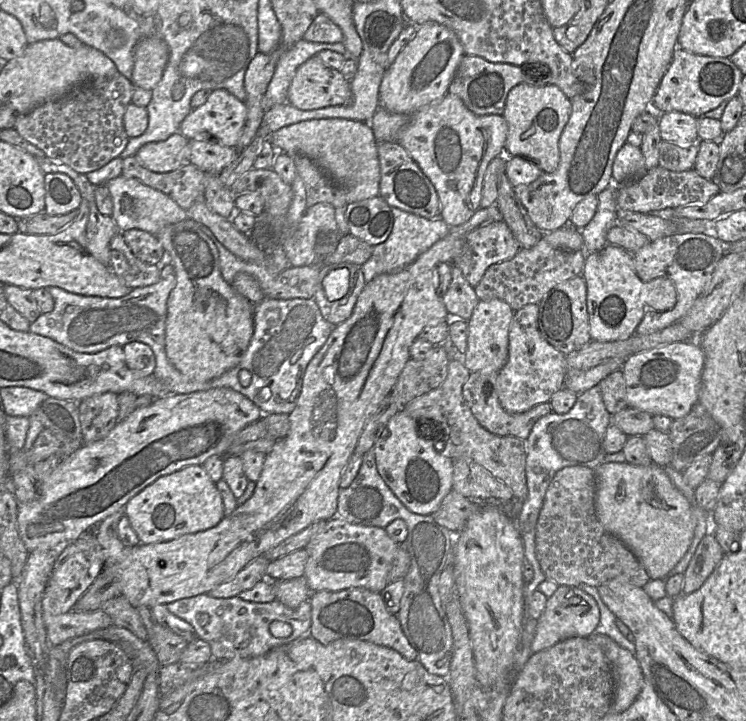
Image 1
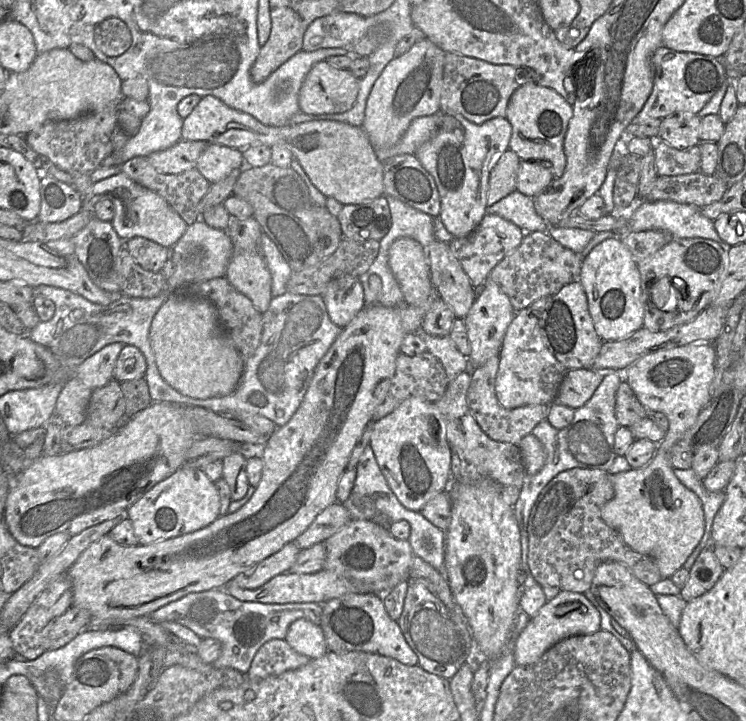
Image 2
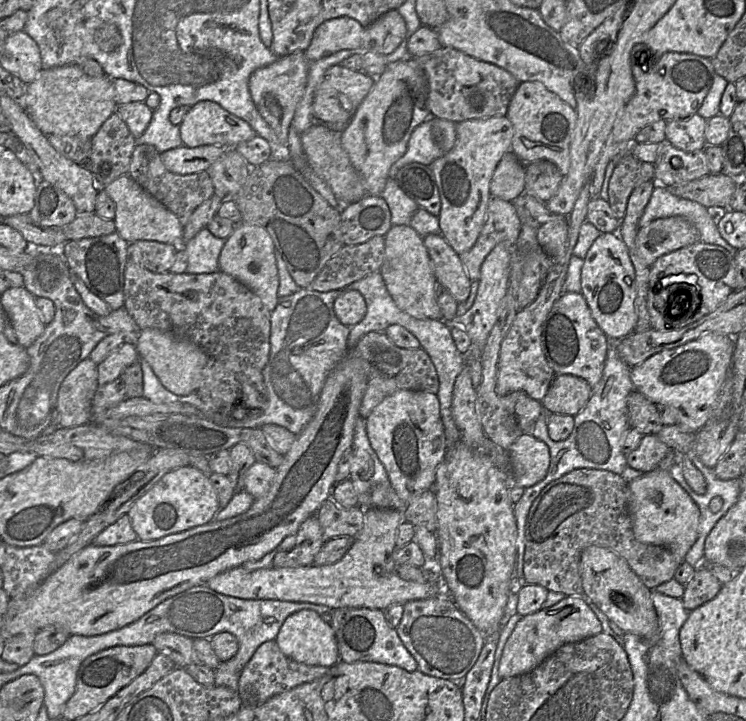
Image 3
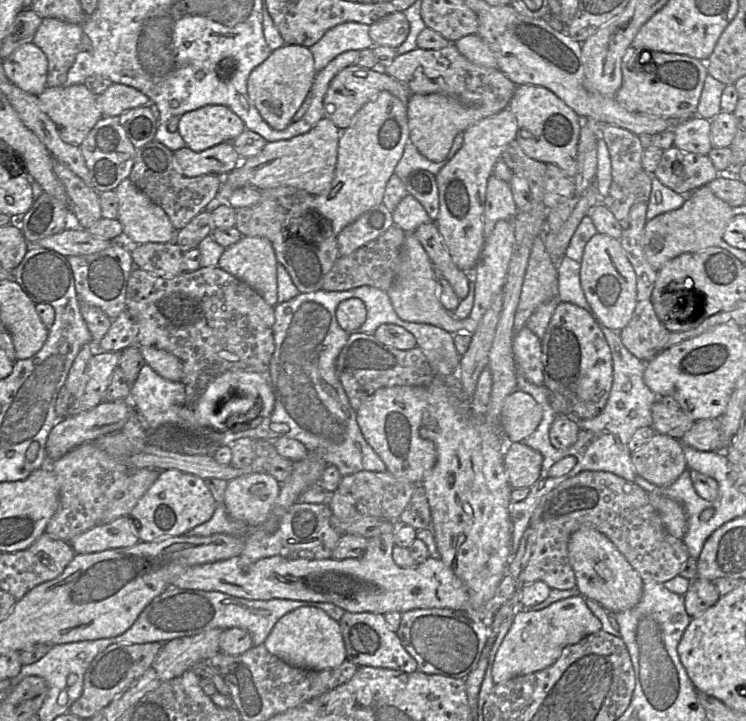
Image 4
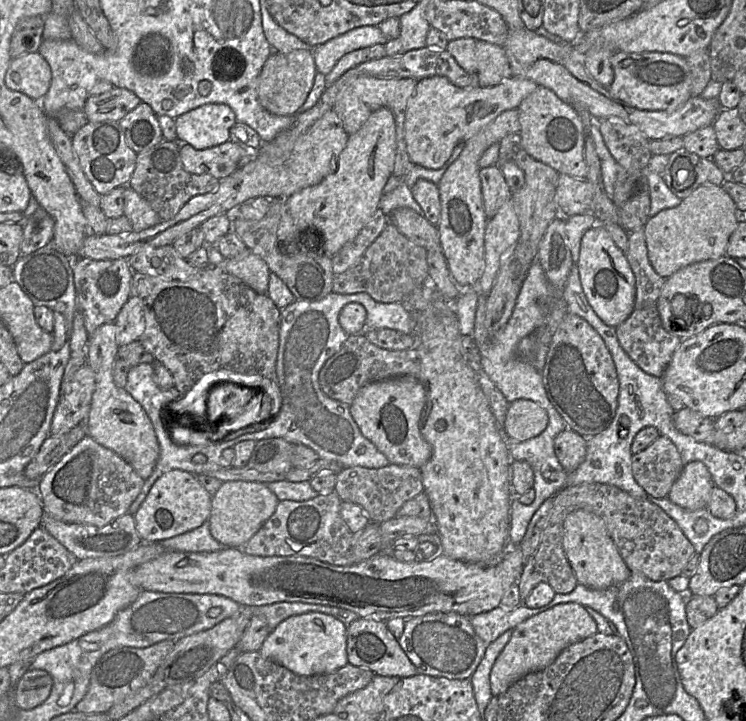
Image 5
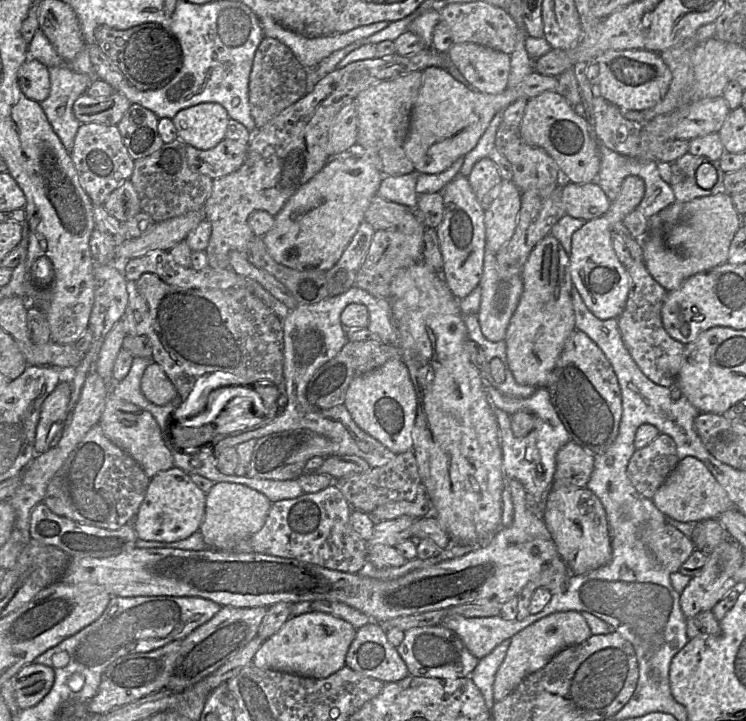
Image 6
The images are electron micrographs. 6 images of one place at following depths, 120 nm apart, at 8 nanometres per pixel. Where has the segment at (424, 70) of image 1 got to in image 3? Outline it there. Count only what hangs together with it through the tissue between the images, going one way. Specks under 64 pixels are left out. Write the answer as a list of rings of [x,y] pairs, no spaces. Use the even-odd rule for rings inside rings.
[[[414,57],[388,63],[340,132],[341,144],[364,181],[367,196],[382,195],[390,168],[406,152],[412,132],[431,116],[427,108],[427,96],[427,77]]]

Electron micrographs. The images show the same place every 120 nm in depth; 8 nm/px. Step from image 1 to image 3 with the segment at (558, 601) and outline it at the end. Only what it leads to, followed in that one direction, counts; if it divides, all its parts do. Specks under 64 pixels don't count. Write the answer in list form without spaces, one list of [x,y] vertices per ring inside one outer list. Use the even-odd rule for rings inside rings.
[[[568,595],[558,603],[524,615],[508,638],[499,664],[502,678],[524,674],[536,668],[562,645],[602,632],[602,624],[581,595]]]

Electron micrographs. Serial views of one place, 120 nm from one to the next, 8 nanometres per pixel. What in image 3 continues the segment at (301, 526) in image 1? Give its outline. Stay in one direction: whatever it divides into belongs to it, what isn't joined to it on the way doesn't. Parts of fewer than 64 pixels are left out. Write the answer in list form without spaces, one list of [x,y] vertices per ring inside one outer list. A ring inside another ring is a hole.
[[[356,347],[350,348],[346,356],[338,363],[338,365],[330,372],[330,374],[326,378],[324,386],[319,395],[313,417],[303,428],[303,430],[298,435],[296,435],[290,450],[283,456],[281,465],[275,469],[275,477],[269,490],[263,496],[254,499],[249,510],[226,520],[213,520],[207,524],[197,526],[183,532],[170,534],[157,540],[142,541],[140,539],[137,539],[130,543],[118,544],[113,546],[97,546],[93,543],[89,544],[87,547],[76,553],[62,567],[60,567],[58,570],[51,573],[46,579],[44,579],[44,581],[38,586],[36,591],[31,596],[27,607],[22,612],[17,614],[4,628],[2,632],[2,643],[4,642],[4,640],[21,632],[39,631],[46,626],[60,627],[64,629],[70,636],[96,636],[108,633],[110,631],[120,629],[132,622],[135,622],[145,613],[172,596],[175,596],[194,586],[206,584],[206,582],[214,576],[232,568],[239,567],[247,561],[260,560],[266,554],[275,549],[286,537],[295,534],[298,531],[300,525],[307,518],[316,515],[320,506],[331,497],[331,491],[336,484],[338,464],[342,457],[349,452],[353,443],[355,426],[358,418],[360,417],[359,409],[366,387],[366,360],[360,355],[360,352],[356,349]]]

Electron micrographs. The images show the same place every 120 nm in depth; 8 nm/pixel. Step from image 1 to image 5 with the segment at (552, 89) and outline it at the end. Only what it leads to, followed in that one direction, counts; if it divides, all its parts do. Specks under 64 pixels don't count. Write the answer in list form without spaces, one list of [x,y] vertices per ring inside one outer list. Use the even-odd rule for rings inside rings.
[[[538,86],[520,103],[517,110],[520,122],[519,134],[525,151],[559,174],[586,179],[588,170],[584,158],[585,130],[573,106],[561,100],[549,88]]]

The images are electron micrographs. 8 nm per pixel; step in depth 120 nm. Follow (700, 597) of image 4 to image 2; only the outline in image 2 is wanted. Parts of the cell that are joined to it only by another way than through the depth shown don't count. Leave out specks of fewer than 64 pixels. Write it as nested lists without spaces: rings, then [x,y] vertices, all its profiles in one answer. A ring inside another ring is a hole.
[[[712,547],[701,551],[688,570],[688,578],[680,589],[679,596],[689,602],[709,591],[720,578],[723,568],[713,553]]]

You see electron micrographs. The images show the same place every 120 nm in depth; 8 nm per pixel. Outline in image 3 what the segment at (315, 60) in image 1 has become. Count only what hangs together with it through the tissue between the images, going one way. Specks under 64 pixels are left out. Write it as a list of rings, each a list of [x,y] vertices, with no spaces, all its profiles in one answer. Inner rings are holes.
[[[336,64],[329,67],[319,83],[312,102],[313,117],[326,123],[348,123],[375,82],[362,70],[353,70]]]

